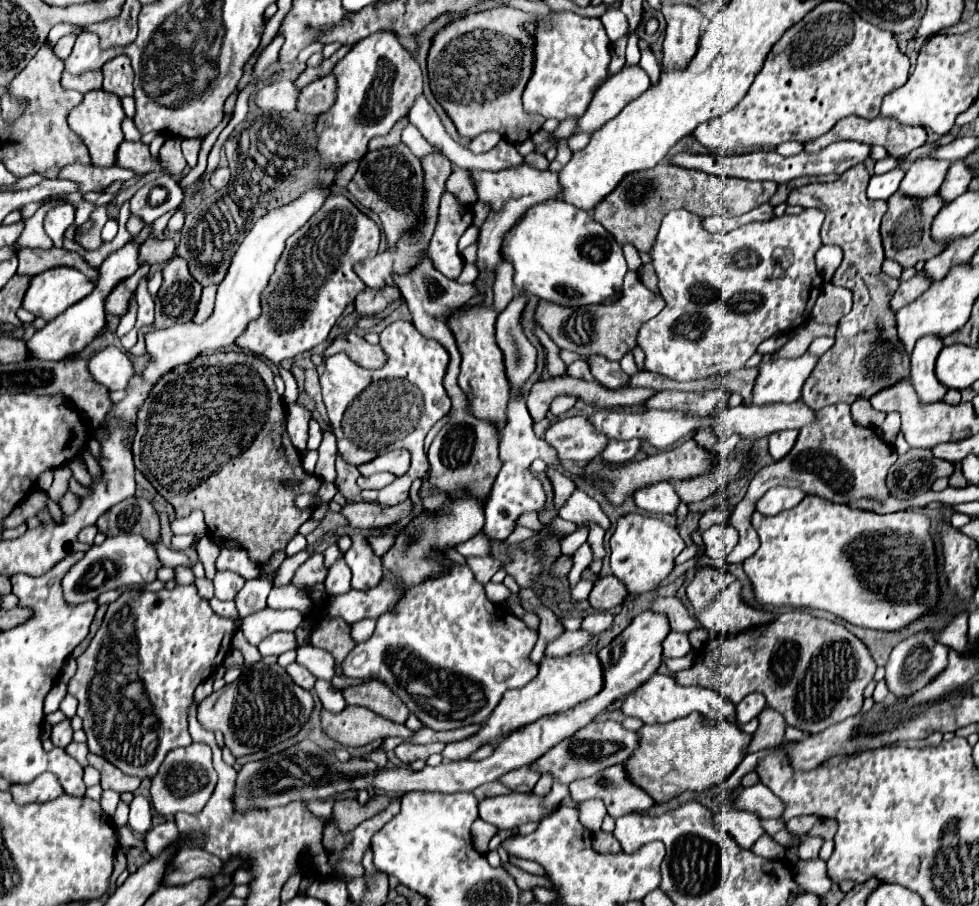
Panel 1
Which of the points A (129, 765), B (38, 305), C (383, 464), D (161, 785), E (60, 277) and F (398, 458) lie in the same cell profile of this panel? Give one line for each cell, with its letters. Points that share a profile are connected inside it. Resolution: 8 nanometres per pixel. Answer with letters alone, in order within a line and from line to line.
A
B E
C F
D

